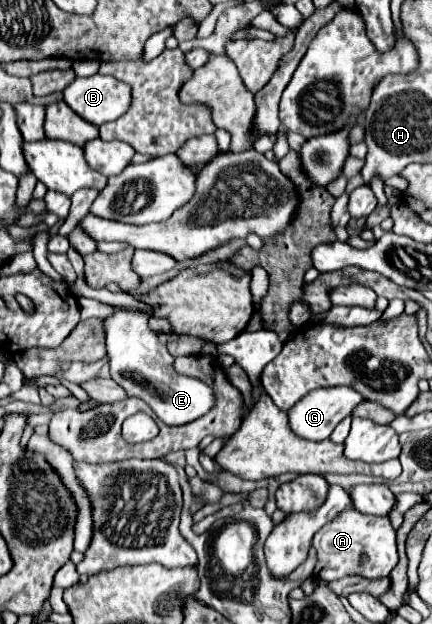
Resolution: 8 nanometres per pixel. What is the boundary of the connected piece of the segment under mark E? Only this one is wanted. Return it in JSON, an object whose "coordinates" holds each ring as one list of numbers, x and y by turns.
{"coordinates":[[117,309,103,319,107,333,107,355,111,363,111,379,127,389,131,397,141,397,165,425,185,425,205,415,213,407,213,391,195,377,175,373,173,357,149,329,151,313]]}

